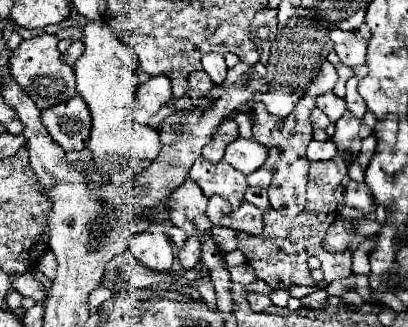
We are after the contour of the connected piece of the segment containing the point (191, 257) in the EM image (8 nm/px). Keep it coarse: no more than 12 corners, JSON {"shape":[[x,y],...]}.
{"shape":[[188,236],[178,252],[186,270],[196,268],[202,254],[198,236]]}

